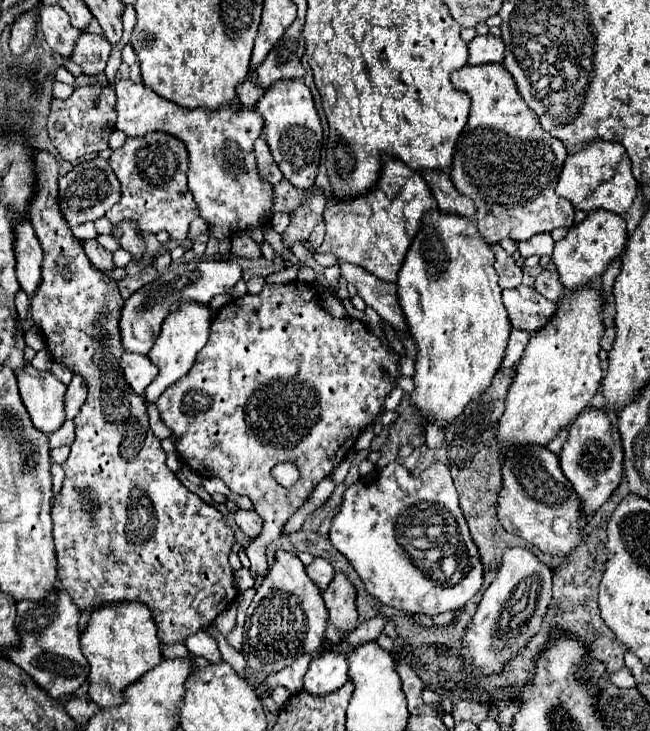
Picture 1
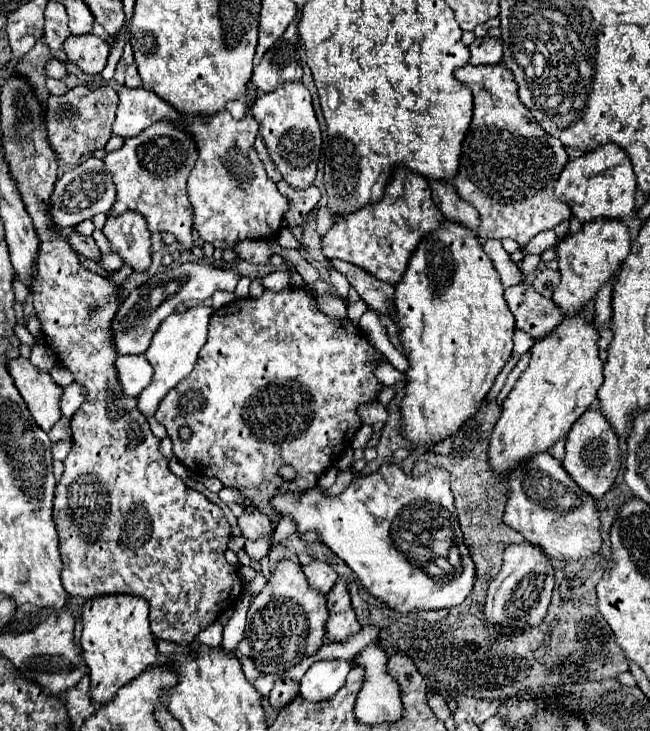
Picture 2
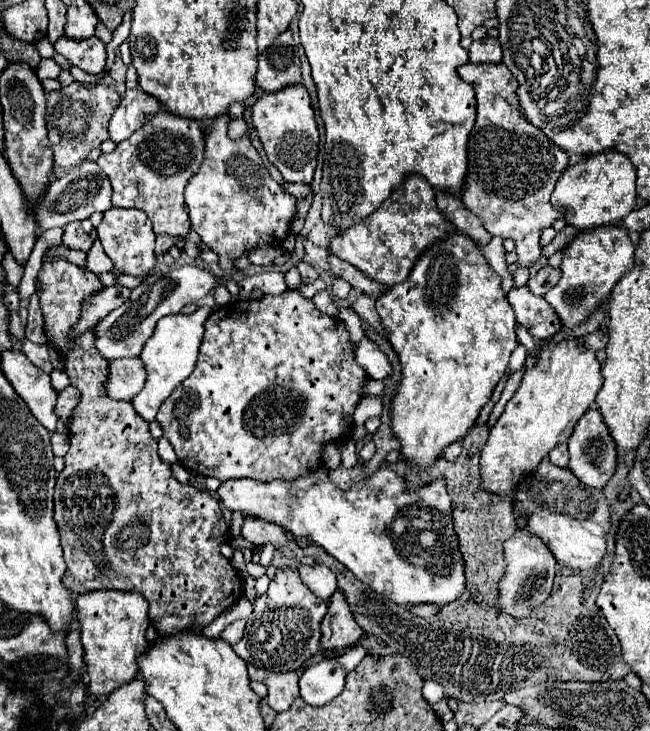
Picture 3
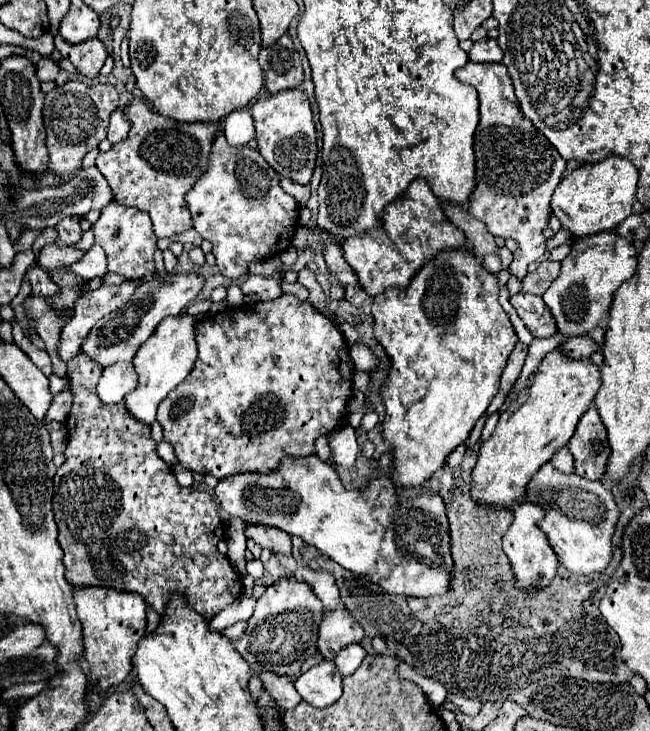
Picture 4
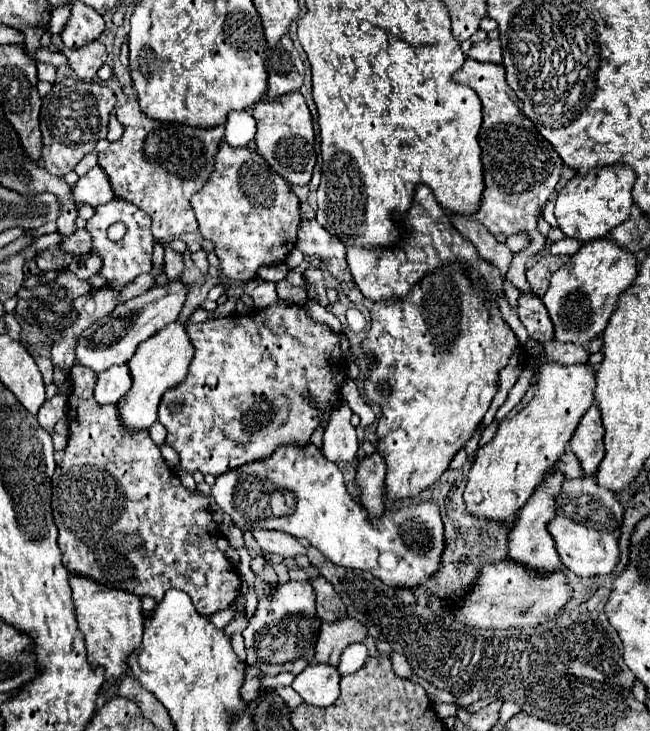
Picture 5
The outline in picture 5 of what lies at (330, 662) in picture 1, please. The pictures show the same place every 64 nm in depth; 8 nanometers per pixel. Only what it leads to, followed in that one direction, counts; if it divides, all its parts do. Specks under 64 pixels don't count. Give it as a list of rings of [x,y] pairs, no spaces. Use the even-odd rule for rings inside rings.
[[[308,664],[292,682],[292,688],[312,706],[332,706],[340,696],[340,672],[328,664]]]

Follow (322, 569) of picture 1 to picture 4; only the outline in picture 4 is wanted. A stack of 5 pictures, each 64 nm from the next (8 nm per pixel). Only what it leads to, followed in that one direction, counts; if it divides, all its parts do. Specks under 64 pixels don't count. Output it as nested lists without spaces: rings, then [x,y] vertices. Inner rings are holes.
[[[298,568],[296,574],[294,574],[298,580],[304,580],[312,586],[314,594],[322,600],[322,604],[326,606],[324,608],[324,614],[332,612],[338,604],[340,604],[340,592],[338,592],[338,586],[334,584],[334,578],[332,574],[324,572],[324,570],[310,570],[310,568]]]

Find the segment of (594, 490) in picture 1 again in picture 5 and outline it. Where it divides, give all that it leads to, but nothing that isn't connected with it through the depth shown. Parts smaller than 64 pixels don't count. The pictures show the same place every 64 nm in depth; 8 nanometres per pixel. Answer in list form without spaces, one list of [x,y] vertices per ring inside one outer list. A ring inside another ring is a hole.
[[[594,404],[582,416],[582,422],[578,424],[578,428],[570,440],[570,448],[580,458],[580,464],[582,464],[582,470],[586,472],[586,476],[592,476],[596,472],[600,460],[604,458],[602,436],[604,436],[602,416],[600,416],[600,408]]]

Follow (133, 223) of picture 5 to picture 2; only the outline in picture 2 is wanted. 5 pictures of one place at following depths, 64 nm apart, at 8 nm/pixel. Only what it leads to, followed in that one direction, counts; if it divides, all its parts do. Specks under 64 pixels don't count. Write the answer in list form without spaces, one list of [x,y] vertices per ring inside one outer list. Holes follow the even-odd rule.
[[[124,212],[118,216],[108,214],[108,220],[106,220],[102,232],[110,242],[110,252],[116,252],[118,256],[122,256],[124,264],[130,266],[134,272],[144,272],[150,268],[150,264],[152,264],[152,242],[150,242],[148,224],[142,218],[142,214],[136,214],[136,212]]]

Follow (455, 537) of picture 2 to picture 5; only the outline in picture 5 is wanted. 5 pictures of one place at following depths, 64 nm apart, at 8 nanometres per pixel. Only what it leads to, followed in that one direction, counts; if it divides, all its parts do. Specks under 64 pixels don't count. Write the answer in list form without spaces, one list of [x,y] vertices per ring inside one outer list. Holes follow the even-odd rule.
[[[312,442],[282,444],[266,460],[254,460],[220,474],[212,496],[240,530],[280,530],[304,538],[330,562],[366,570],[392,588],[418,586],[440,566],[444,530],[434,502],[386,512],[378,524],[370,524],[366,510],[346,492],[340,468],[324,458]]]

